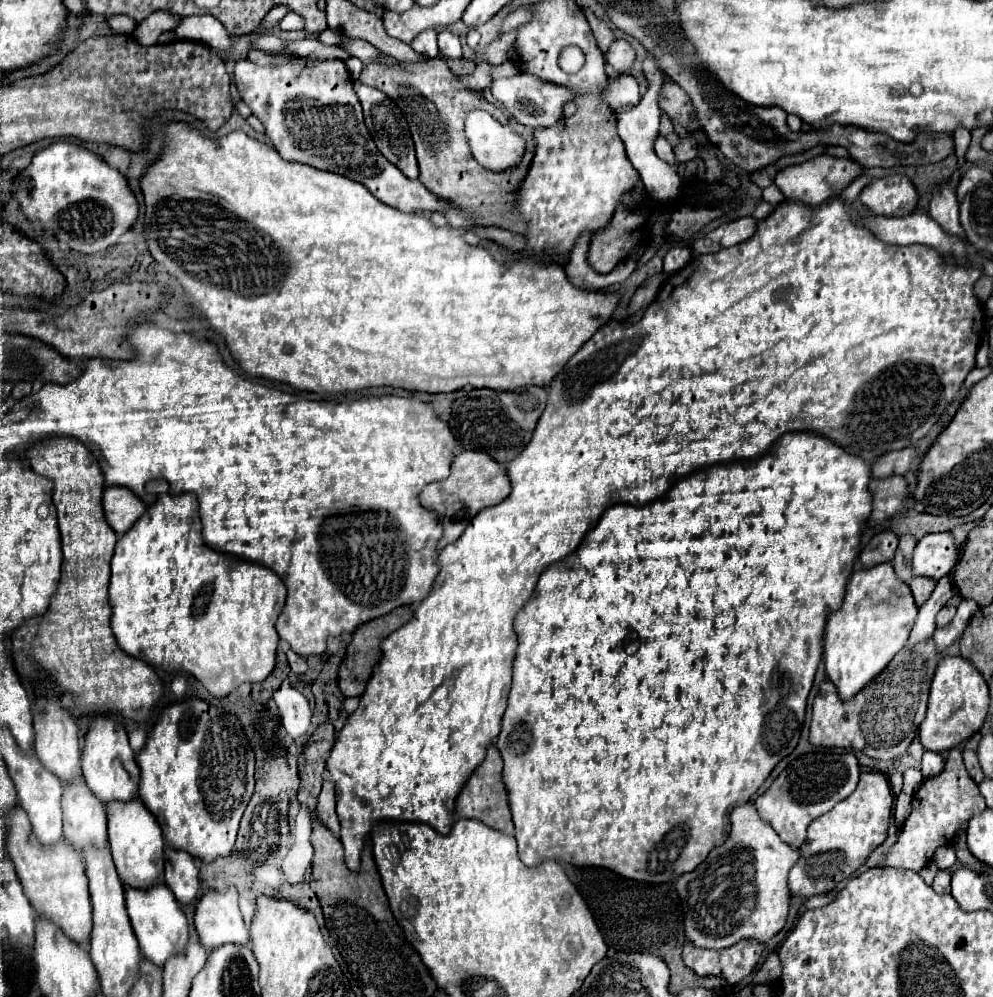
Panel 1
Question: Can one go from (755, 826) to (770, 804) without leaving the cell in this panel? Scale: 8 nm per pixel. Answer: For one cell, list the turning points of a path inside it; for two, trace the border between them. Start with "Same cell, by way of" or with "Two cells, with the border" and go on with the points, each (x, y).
Two cells, with the border (754, 803), (761, 819), (770, 823), (771, 827), (777, 832), (777, 835), (787, 845), (799, 848)

